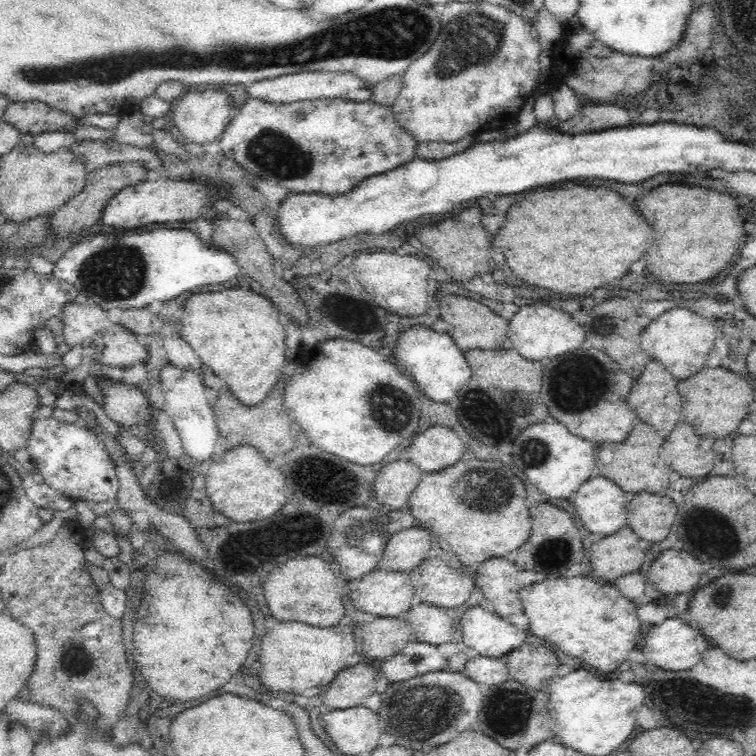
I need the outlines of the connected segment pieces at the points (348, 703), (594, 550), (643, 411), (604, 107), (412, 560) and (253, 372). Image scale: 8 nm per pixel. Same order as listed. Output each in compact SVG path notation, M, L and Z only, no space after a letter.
M364 661L342 669L319 694L317 701L340 710L361 705L364 698L376 692L377 676L376 668Z
M628 526L601 537L600 542L594 540L588 550L593 570L608 583L639 571L644 562L644 550L638 547L638 541L636 533Z
M652 360L646 364L642 376L635 379L634 388L630 390L627 402L630 410L634 410L646 424L653 426L660 439L666 440L670 437L670 432L674 430L676 422L680 422L682 402L678 392L677 380L672 378L663 364Z
M600 103L600 106L585 106L568 120L560 121L555 125L564 134L582 134L626 126L628 122L628 109L617 104Z
M412 527L396 532L386 543L377 568L406 573L414 570L430 552L430 534L426 530Z
M242 288L194 294L186 300L186 306L183 306L179 315L182 324L180 336L194 349L204 368L208 366L208 369L217 374L244 406L254 406L270 394L270 390L282 376L282 367L288 362L284 360L286 343L283 317L268 297L256 294L252 289Z

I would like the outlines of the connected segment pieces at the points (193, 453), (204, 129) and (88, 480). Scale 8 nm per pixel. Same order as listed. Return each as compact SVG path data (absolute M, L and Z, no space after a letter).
M168 362L160 370L164 409L179 432L185 455L192 458L194 465L200 462L207 465L210 458L217 452L216 446L220 438L214 418L212 404L207 399L205 384L202 378L202 368L184 370Z
M189 91L173 104L172 120L186 140L204 145L221 136L238 109L226 92Z
M51 416L45 419L34 418L25 449L30 453L33 465L42 475L43 482L73 500L83 499L92 504L105 503L118 494L119 478L109 453L96 434L80 423L62 422Z

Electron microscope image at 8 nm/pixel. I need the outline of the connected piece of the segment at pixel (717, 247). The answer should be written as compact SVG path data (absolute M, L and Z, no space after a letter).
M662 184L640 198L640 214L656 232L656 244L652 246L652 250L648 250L648 254L652 252L652 258L648 260L648 270L654 276L668 280L668 282L696 284L696 282L714 278L734 260L734 254L738 252L742 236L744 236L744 230L742 230L744 222L738 214L736 202L728 194L708 190L702 186Z

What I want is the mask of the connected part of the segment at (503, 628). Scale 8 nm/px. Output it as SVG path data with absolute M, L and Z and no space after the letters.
M471 606L463 614L463 642L476 656L505 657L526 640L526 633L495 612Z

